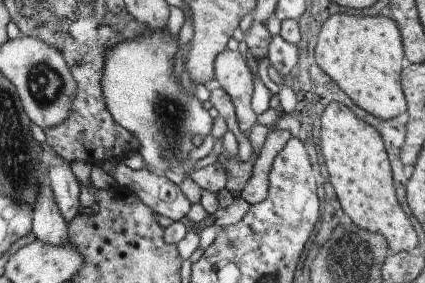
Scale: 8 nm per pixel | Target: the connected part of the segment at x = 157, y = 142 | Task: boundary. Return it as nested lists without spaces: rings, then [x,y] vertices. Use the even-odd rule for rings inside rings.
[[[166,29],[147,31],[108,48],[104,52],[100,76],[104,106],[112,122],[128,130],[128,134],[138,140],[137,152],[144,170],[159,177],[164,177],[168,169],[188,159],[188,153],[196,148],[191,142],[192,138],[205,138],[212,127],[208,111],[196,100],[196,96],[186,93],[174,76],[173,60],[177,51],[177,36],[170,35]]]

